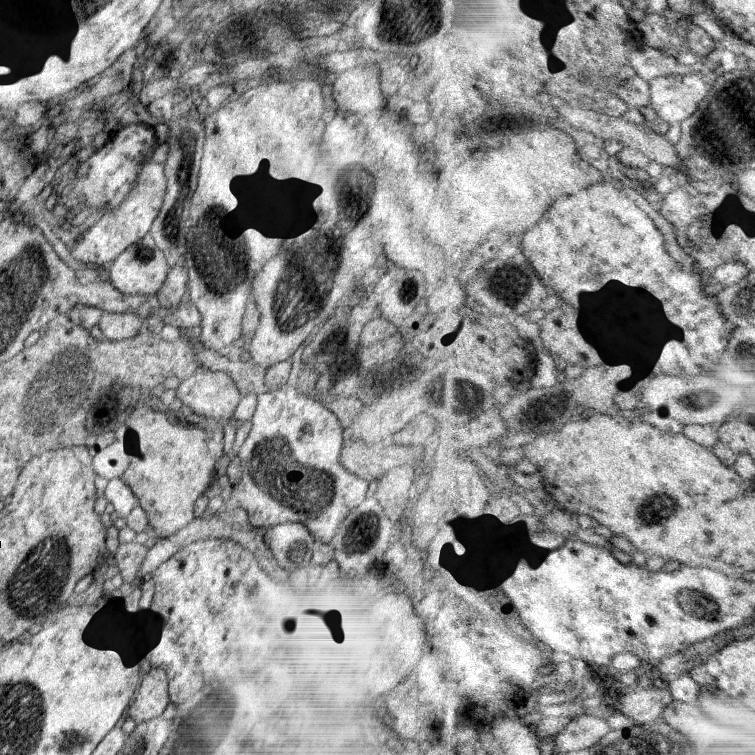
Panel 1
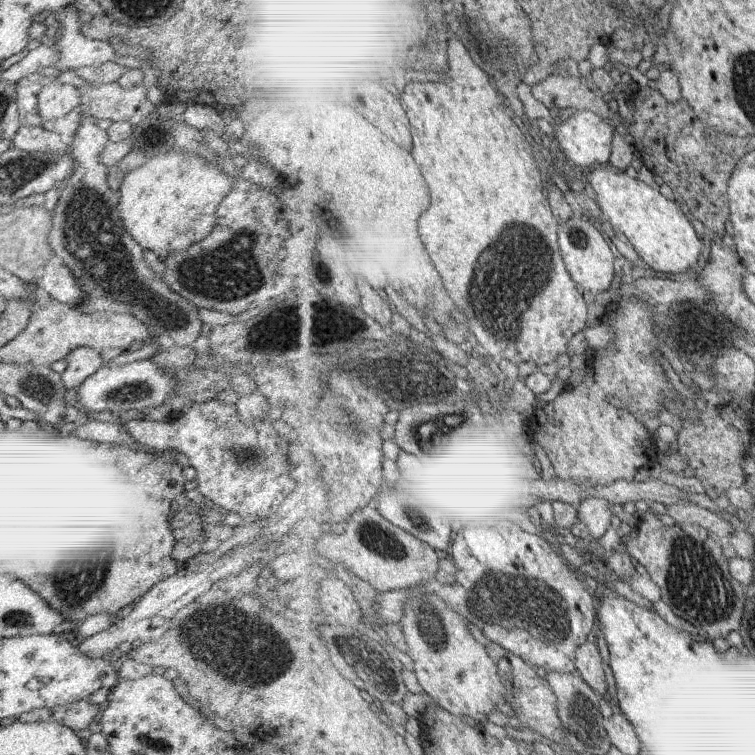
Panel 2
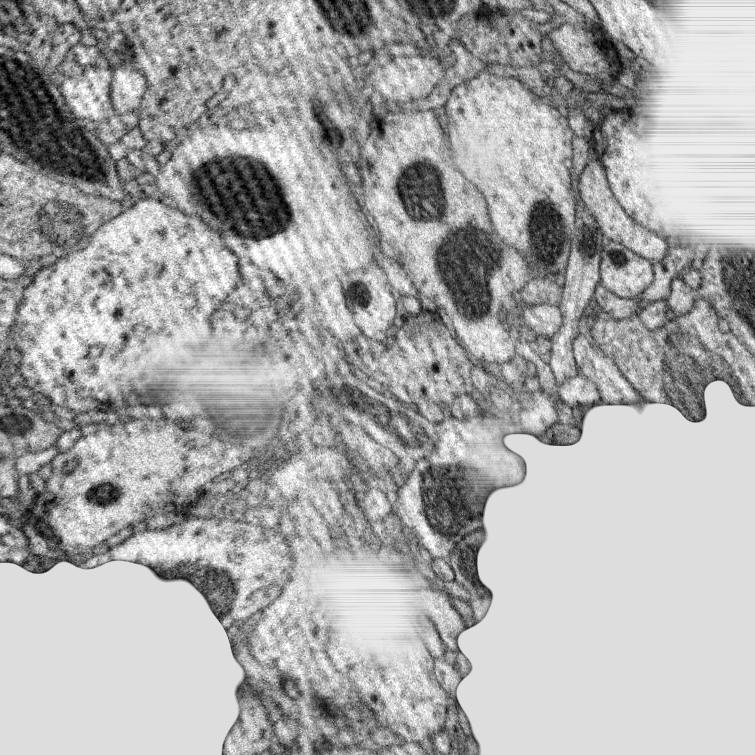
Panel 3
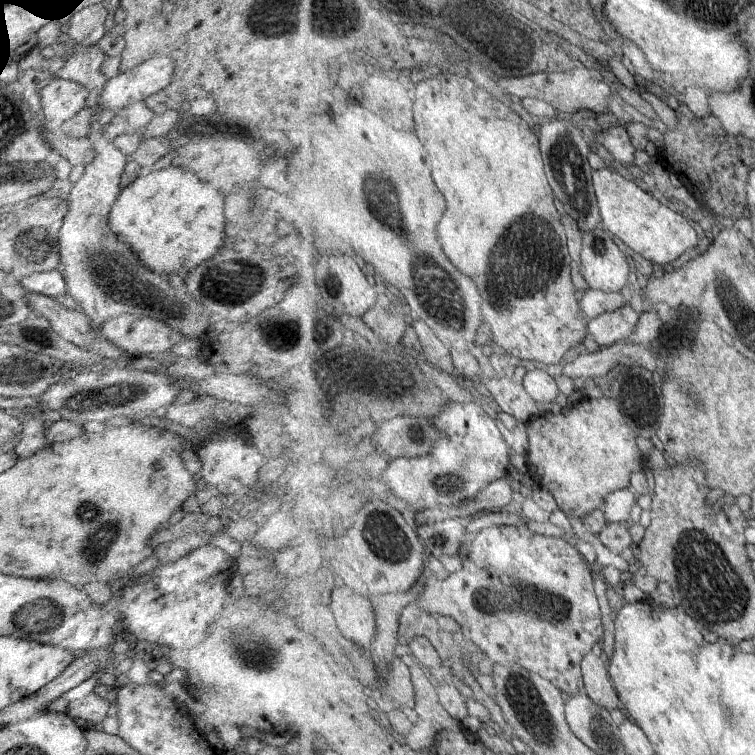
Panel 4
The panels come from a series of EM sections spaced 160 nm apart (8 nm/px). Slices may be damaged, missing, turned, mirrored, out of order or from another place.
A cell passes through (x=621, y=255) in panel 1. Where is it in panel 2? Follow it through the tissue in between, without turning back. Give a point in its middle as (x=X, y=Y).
(x=170, y=202)

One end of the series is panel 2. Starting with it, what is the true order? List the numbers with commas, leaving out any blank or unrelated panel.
2, 4, 1, 3

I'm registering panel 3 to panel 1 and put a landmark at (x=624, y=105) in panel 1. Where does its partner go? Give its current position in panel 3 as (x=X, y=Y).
(x=130, y=105)

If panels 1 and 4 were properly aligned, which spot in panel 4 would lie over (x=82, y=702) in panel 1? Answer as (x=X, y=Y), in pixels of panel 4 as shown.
(x=672, y=702)

